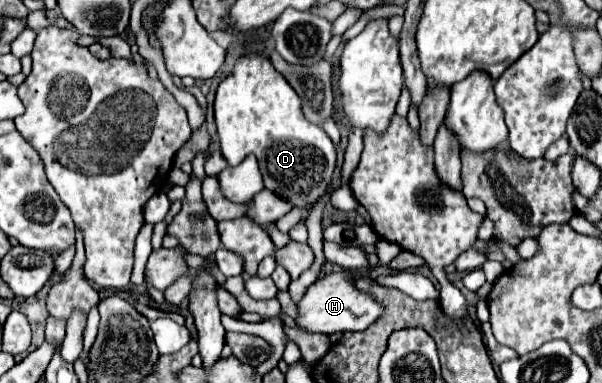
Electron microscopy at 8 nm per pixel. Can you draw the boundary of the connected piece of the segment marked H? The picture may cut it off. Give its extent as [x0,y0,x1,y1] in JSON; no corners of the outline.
[295,272,383,334]

